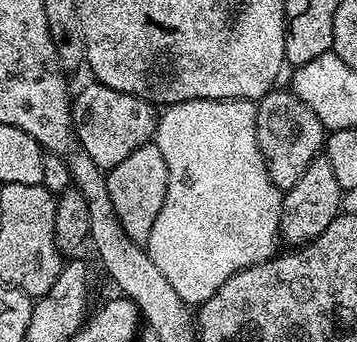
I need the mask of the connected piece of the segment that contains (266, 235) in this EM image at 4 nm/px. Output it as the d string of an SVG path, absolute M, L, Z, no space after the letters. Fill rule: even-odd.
M199 99L198 101L184 101L168 106L158 116L155 143L159 151L163 151L163 159L167 159L167 199L163 199L163 207L159 211L159 219L155 219L155 227L151 227L151 239L147 246L149 257L163 271L167 283L179 291L179 299L190 303L200 303L211 299L231 275L243 271L252 265L258 265L268 261L278 252L279 238L281 236L281 198L282 190L276 189L267 175L267 167L263 155L259 151L257 142L257 107L251 101L212 101L211 99Z

